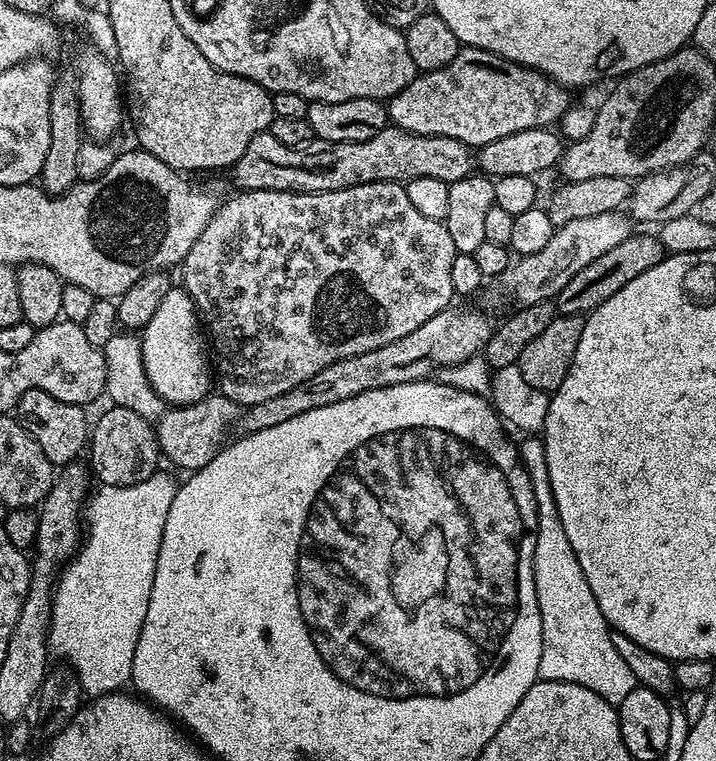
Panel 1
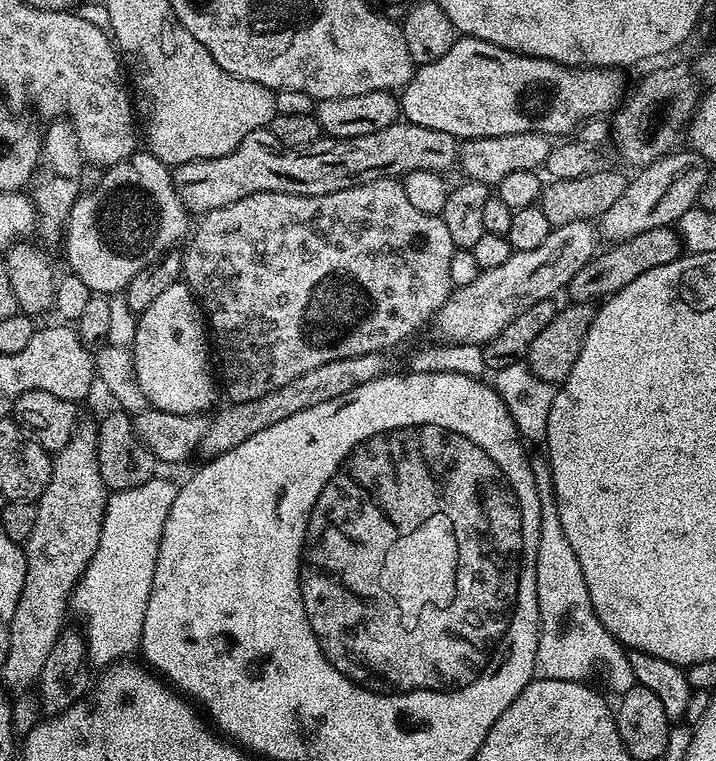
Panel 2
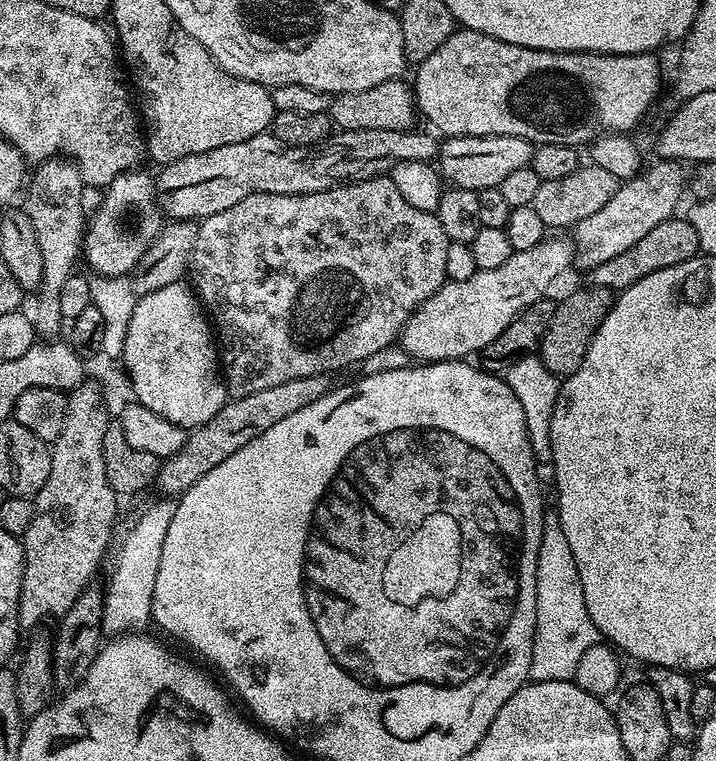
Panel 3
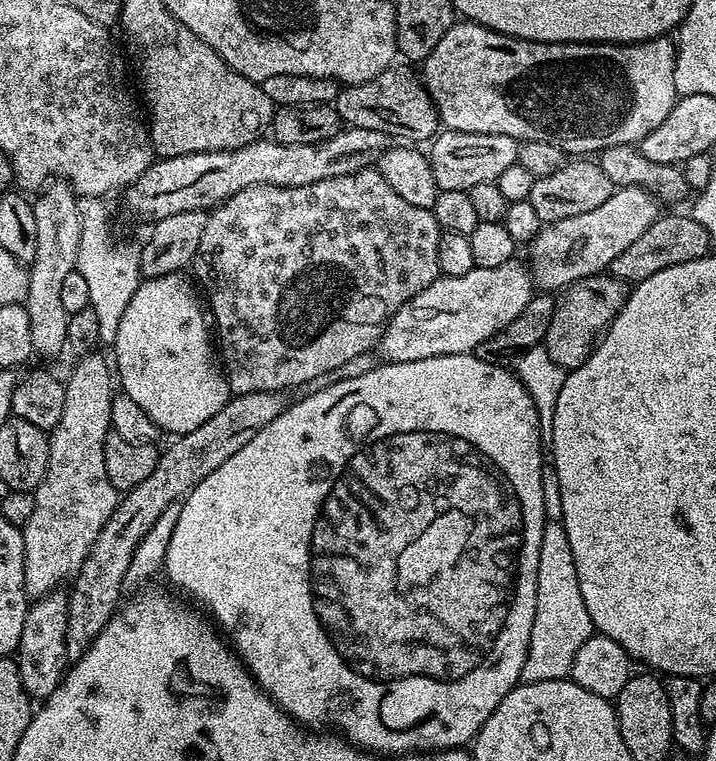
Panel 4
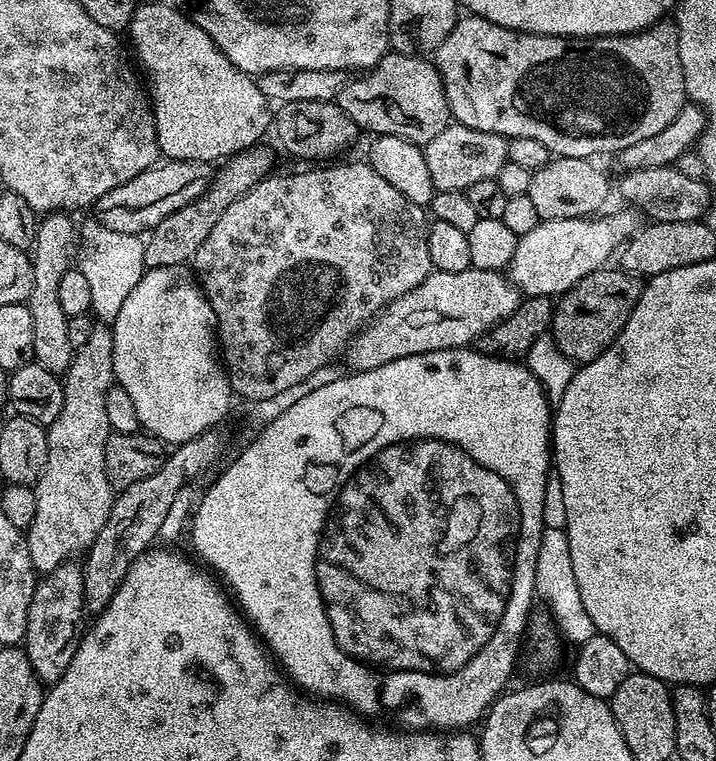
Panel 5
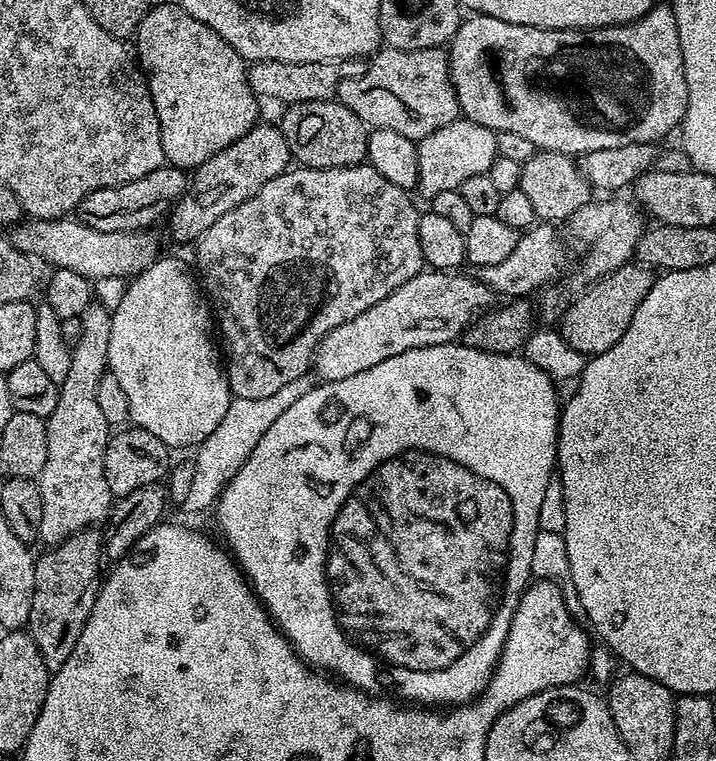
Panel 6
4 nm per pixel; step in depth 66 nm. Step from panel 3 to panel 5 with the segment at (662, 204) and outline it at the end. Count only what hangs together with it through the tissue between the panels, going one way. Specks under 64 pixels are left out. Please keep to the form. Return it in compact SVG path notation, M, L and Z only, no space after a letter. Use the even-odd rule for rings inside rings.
M612 212L609 216L597 214L591 218L550 218L540 220L534 230L518 236L514 258L510 258L506 275L512 285L525 297L547 296L559 298L569 292L586 274L596 272L619 253L622 245L638 231L637 213Z

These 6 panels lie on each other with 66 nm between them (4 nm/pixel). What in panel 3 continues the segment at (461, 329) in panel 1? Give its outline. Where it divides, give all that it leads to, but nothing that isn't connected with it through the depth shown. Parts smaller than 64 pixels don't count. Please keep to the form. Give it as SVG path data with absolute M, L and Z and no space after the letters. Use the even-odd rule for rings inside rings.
M327 375L290 378L290 382L282 382L282 386L270 386L267 390L258 390L258 394L229 399L222 410L218 410L214 418L210 418L210 422L188 432L186 442L182 450L178 450L178 454L167 457L161 463L155 487L161 488L165 497L179 498L186 490L190 490L190 486L194 486L194 482L198 482L198 478L202 478L202 474L210 474L210 470L214 470L218 462L226 462L230 454L242 450L242 446L258 438L262 430L270 430L274 422L282 422L282 418L302 410L302 406L318 402L318 398L322 398L330 390L328 380Z

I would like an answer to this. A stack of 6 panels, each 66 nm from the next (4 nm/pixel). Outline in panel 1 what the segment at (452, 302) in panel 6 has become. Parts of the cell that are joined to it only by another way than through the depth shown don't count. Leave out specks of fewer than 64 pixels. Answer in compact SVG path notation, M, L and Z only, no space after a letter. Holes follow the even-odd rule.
M623 211L594 214L594 218L577 218L575 222L566 222L546 242L543 250L538 254L519 257L509 263L508 268L498 277L500 292L516 308L534 306L534 302L552 300L578 270L590 266L594 258L602 258L602 254L614 250L614 246L626 242L634 234L634 221Z

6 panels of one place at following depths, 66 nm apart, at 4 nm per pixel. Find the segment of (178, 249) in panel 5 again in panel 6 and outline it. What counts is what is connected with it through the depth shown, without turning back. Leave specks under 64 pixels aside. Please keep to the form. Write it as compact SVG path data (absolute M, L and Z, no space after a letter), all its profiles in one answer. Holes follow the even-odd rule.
M256 122L236 142L224 150L218 150L212 158L206 158L206 162L199 164L191 173L190 198L177 202L168 220L170 232L178 243L199 240L201 234L210 230L210 226L214 226L222 214L234 210L234 206L242 206L242 202L258 194L258 190L262 190L270 178L278 178L278 174L288 171L293 159L287 138L275 123L262 123Z

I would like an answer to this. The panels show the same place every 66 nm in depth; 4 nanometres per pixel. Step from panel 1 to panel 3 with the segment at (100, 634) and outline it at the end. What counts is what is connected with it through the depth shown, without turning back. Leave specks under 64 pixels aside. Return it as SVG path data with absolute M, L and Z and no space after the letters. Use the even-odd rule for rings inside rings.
M160 498L136 520L136 525L124 536L124 545L116 552L112 573L108 576L108 588L104 592L104 631L108 634L123 634L143 629L152 614L154 578L158 578L158 562L162 558L162 542L166 542L166 529L174 518L176 500Z

